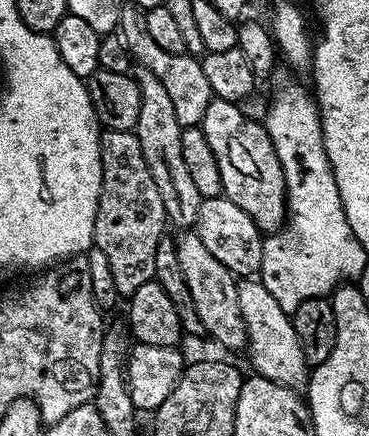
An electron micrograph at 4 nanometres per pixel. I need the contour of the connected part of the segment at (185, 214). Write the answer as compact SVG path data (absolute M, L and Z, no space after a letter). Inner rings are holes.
M135 66L132 74L140 89L140 117L136 134L140 149L144 149L144 161L148 161L148 169L160 189L166 218L173 226L175 223L176 226L182 227L178 229L193 228L203 199L188 173L188 168L184 166L184 156L180 154L183 128L180 121L176 121L176 109L172 109L172 101L164 90L164 84L156 78L156 73L152 73L147 67Z

